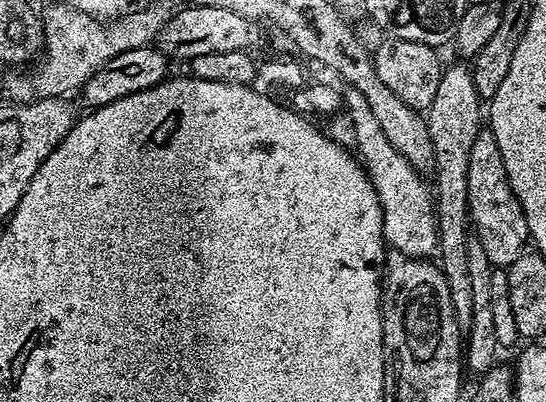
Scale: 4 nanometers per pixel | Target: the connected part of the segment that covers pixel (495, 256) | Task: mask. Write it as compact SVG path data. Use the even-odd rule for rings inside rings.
M481 129L470 145L470 161L466 173L468 182L468 214L475 238L480 240L482 249L486 249L486 257L493 268L507 269L516 258L526 250L530 240L526 213L522 213L522 205L518 205L518 197L514 197L514 189L510 189L510 177L506 177L506 164L502 162L502 152L498 149L498 141L494 141L494 133Z

